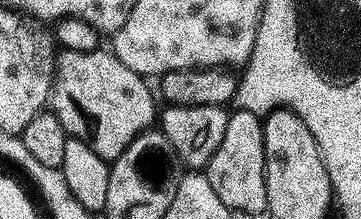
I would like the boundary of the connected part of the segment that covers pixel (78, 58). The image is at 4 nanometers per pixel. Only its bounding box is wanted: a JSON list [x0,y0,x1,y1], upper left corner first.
[52,49,160,161]

